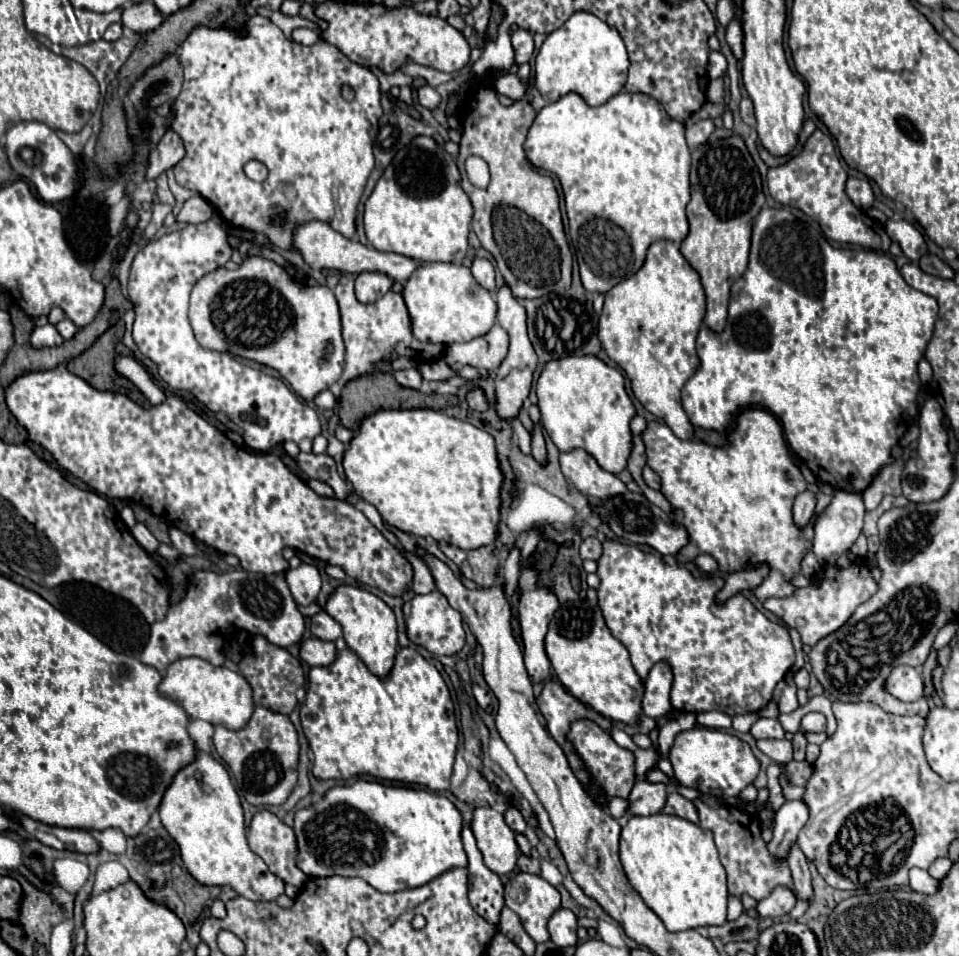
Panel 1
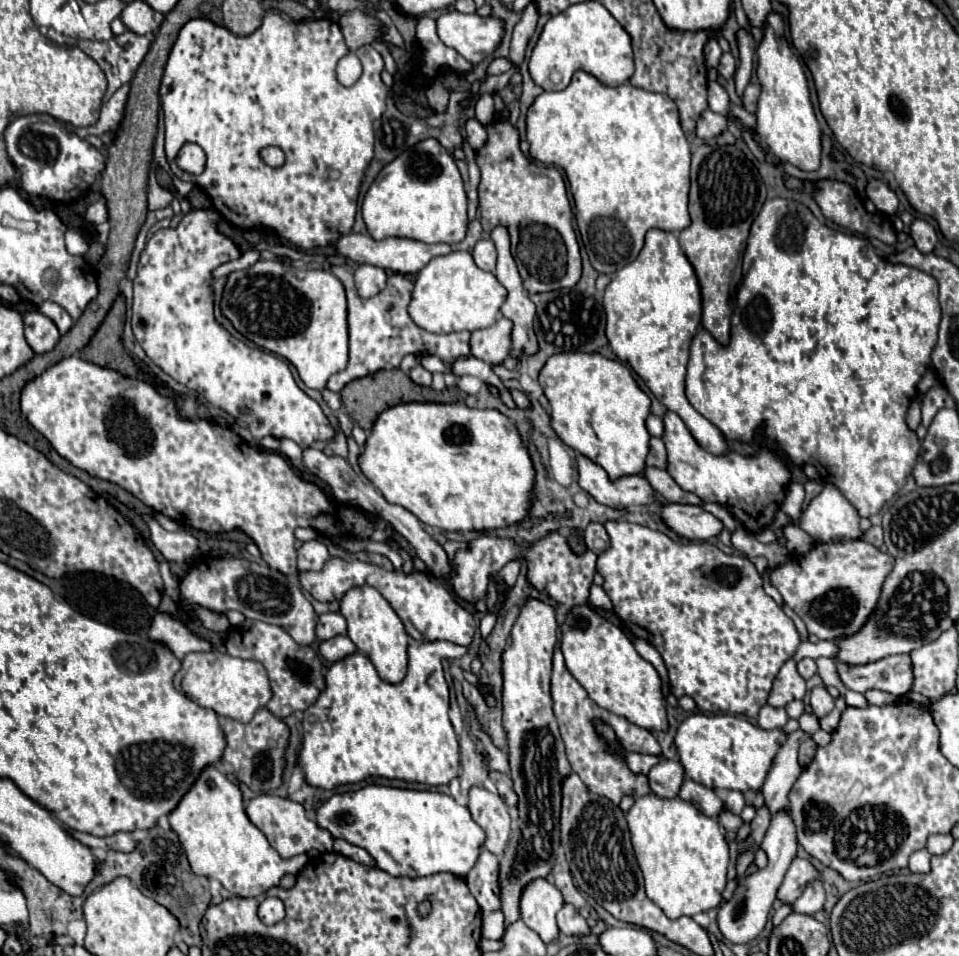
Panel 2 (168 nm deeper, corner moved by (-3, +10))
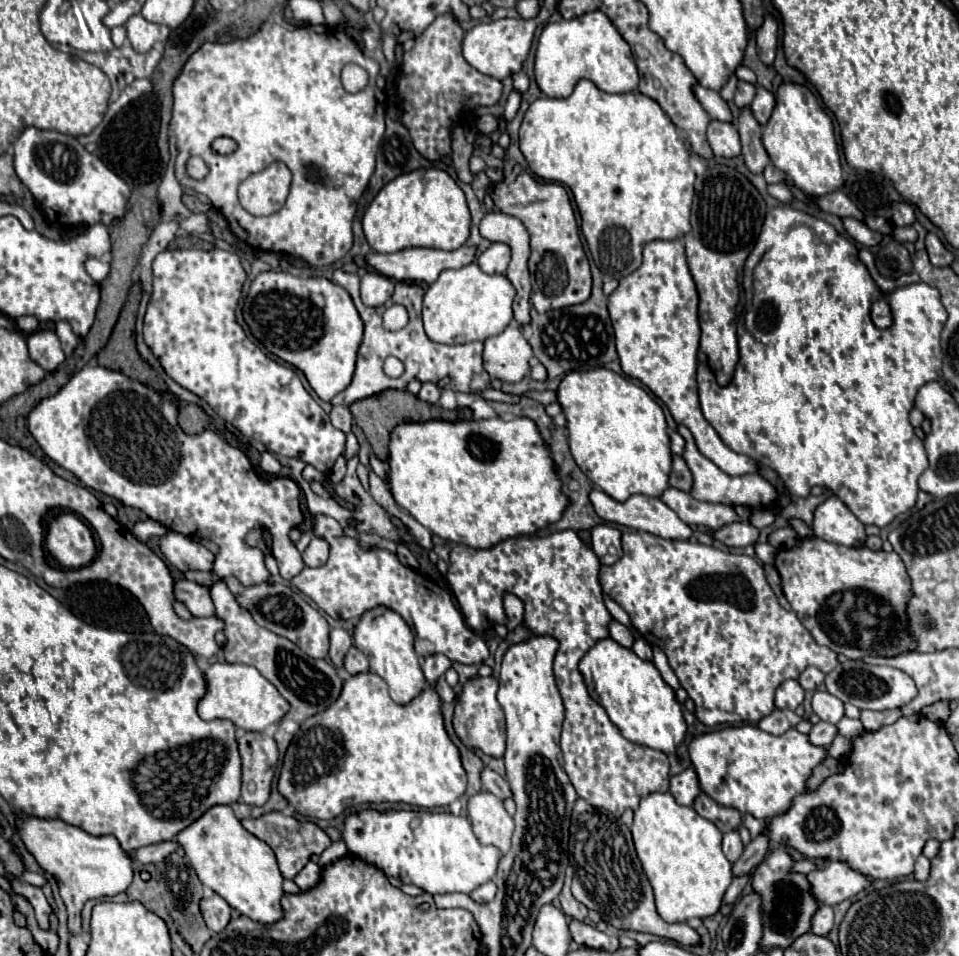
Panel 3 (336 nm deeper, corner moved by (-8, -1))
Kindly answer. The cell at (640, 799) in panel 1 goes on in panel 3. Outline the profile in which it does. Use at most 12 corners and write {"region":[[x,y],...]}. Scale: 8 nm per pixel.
{"region":[[693,768],[671,778],[669,792],[683,806],[701,794]]}

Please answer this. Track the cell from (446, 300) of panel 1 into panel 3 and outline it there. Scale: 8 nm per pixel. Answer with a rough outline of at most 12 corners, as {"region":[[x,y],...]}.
{"region":[[477,266],[443,270],[423,298],[439,344],[501,334],[515,288]]}

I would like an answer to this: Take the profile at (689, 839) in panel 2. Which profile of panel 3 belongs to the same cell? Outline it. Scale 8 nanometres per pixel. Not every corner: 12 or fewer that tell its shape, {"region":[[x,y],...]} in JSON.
{"region":[[671,792],[641,798],[633,844],[667,922],[719,912],[723,834]]}

